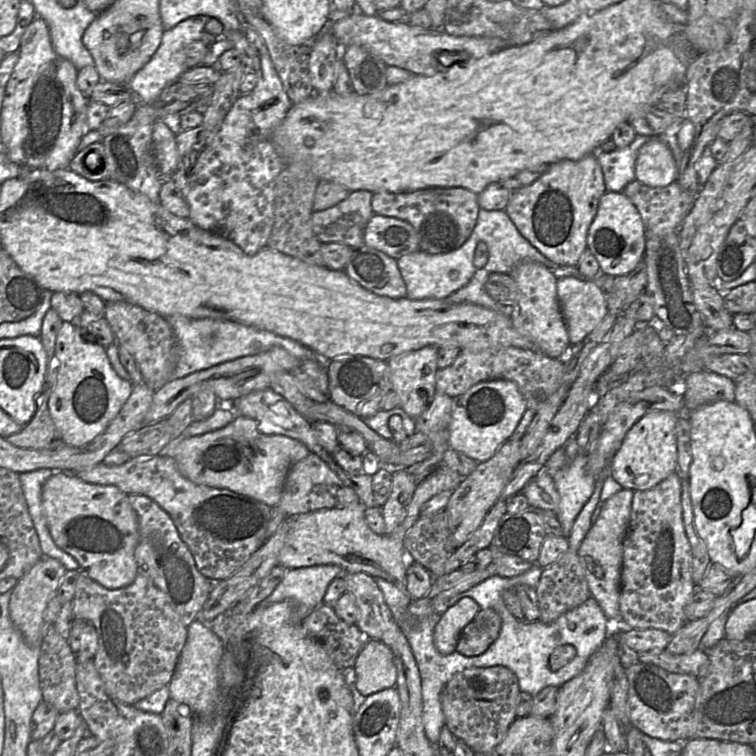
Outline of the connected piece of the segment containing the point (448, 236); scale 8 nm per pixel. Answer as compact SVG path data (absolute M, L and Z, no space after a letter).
M430 187L414 191L377 191L372 194L375 214L409 222L416 230L420 250L431 254L447 253L459 248L471 235L480 210L478 194L462 187Z

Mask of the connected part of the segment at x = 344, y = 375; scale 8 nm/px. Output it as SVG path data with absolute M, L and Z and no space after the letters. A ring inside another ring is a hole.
M345 356L328 361L330 401L364 420L380 411L381 400L392 390L386 361Z

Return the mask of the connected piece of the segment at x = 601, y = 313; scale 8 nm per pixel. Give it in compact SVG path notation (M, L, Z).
M557 278L557 296L571 345L580 343L608 313L603 290L593 280Z

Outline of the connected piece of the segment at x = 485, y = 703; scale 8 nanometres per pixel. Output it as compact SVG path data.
M504 666L474 667L456 673L441 693L445 726L477 755L495 749L516 720L520 694L517 676Z

